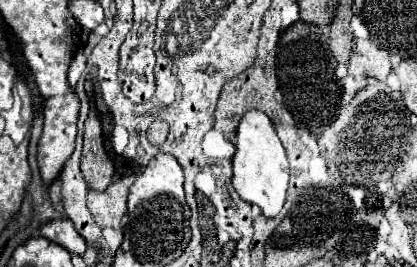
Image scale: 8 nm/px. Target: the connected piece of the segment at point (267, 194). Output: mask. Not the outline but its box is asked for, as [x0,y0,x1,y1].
[232,109,290,217]

